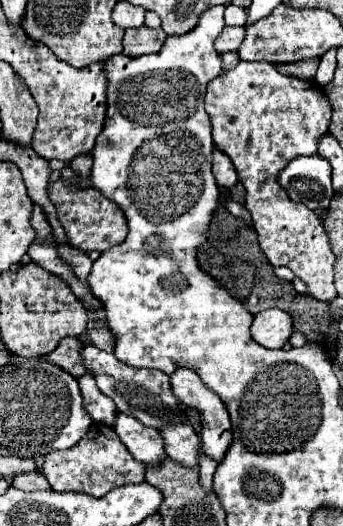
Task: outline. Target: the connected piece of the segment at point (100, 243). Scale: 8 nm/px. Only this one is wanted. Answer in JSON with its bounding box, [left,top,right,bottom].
[49,181,127,253]

